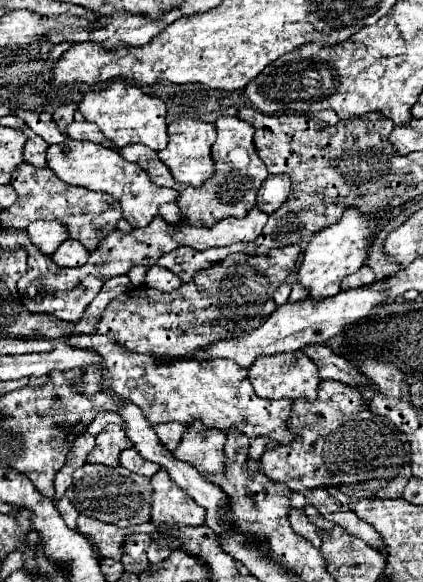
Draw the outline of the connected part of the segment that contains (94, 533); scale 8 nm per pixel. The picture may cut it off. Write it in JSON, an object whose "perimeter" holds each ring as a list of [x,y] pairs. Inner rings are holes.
{"perimeter":[[[79,516],[77,518],[77,530],[93,540],[93,544],[97,546],[101,558],[121,560],[125,538],[129,534],[133,534],[133,532],[151,534],[153,532],[153,526],[151,526],[151,522],[147,522],[147,524],[141,524],[141,526],[133,526],[133,528],[117,528],[113,524],[99,522],[97,518]]]}

